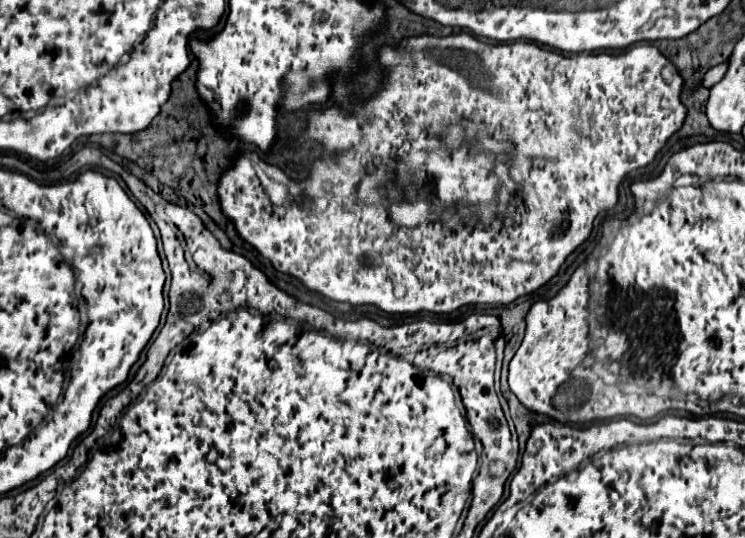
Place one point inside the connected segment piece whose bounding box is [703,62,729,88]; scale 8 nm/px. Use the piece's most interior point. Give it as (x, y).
(715, 74)

